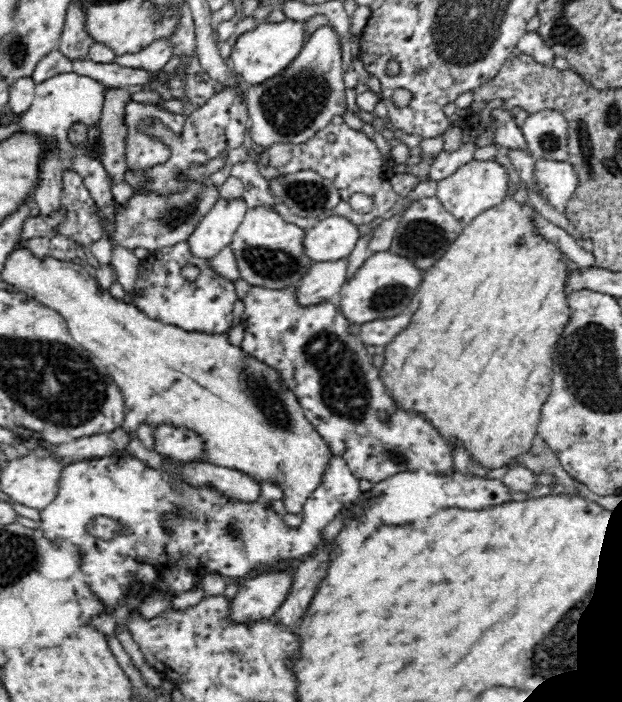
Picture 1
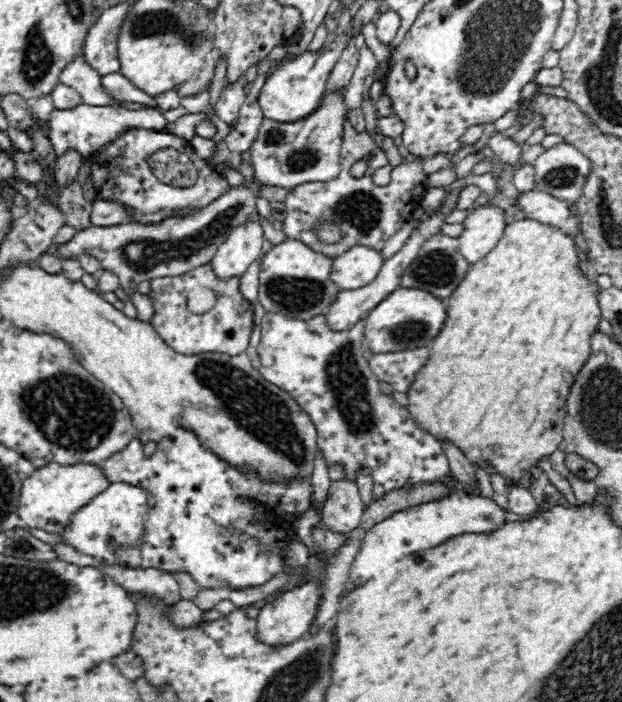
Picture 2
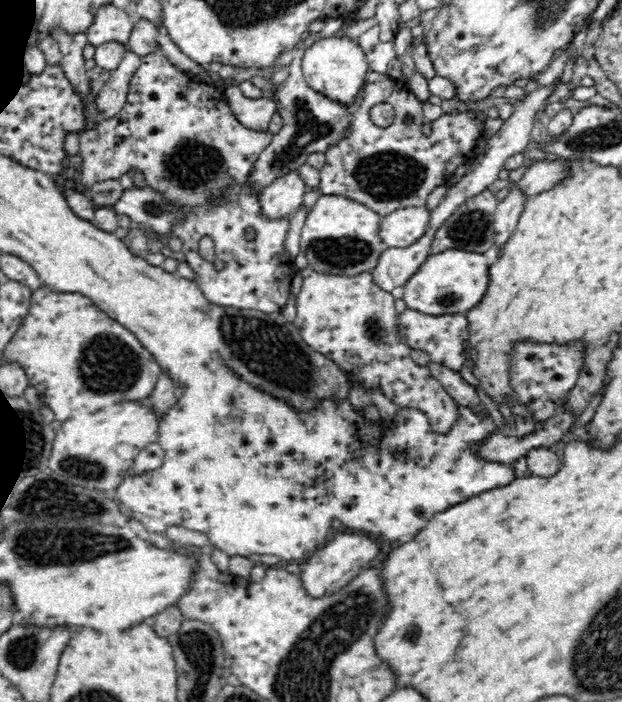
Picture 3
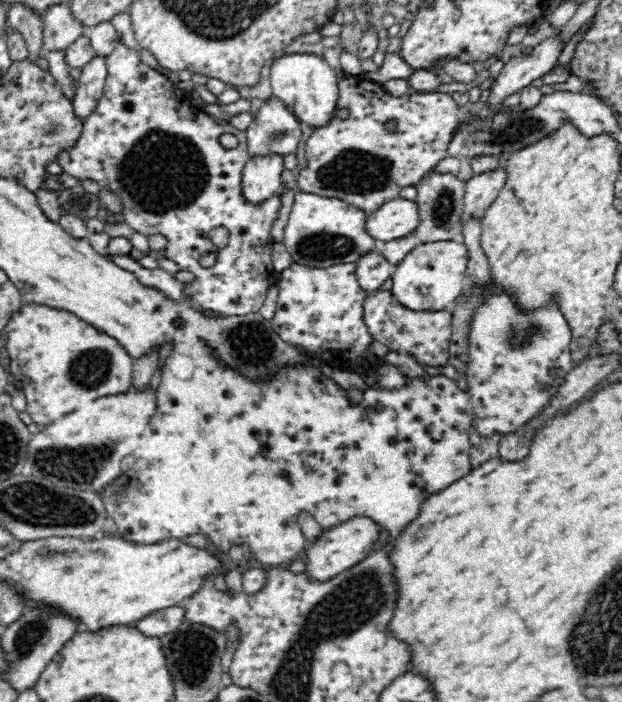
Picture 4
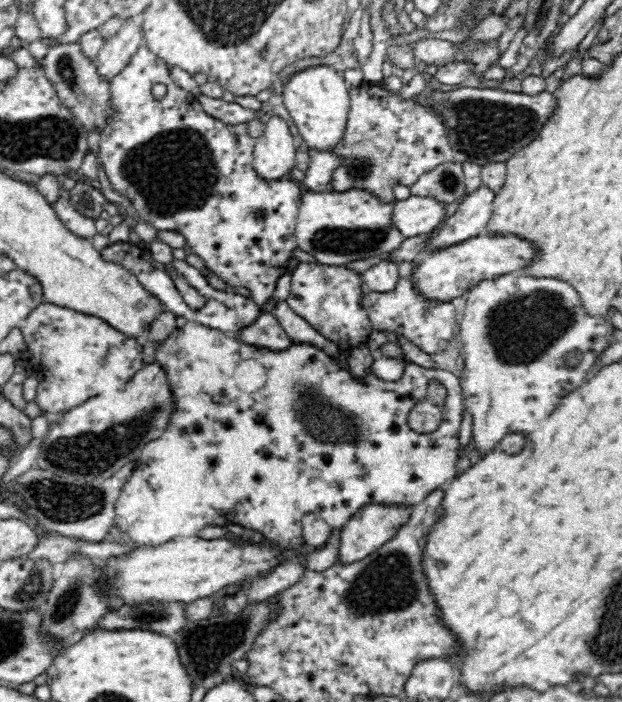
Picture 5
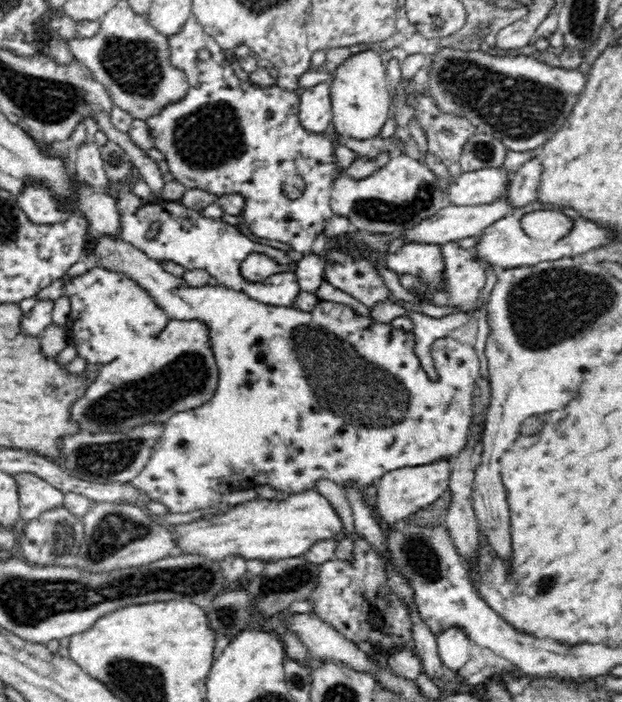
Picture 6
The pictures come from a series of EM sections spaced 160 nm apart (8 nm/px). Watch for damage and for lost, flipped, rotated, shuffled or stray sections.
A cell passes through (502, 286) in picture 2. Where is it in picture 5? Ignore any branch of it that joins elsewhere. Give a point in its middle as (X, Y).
(589, 195)

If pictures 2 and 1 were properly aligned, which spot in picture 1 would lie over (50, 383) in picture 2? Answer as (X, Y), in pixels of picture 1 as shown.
(44, 351)

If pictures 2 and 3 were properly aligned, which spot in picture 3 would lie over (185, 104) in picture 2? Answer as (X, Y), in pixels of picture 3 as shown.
(216, 65)

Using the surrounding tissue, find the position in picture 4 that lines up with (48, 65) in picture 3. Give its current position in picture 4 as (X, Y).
(7, 77)

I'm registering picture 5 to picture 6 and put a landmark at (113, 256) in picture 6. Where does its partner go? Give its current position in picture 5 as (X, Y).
(88, 291)

